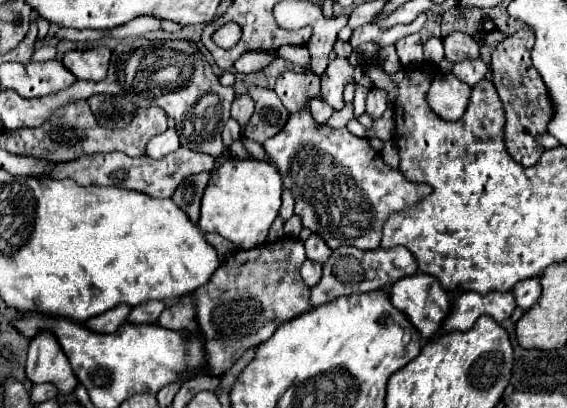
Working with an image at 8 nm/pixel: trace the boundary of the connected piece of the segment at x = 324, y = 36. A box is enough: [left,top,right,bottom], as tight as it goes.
[305,16,347,78]

